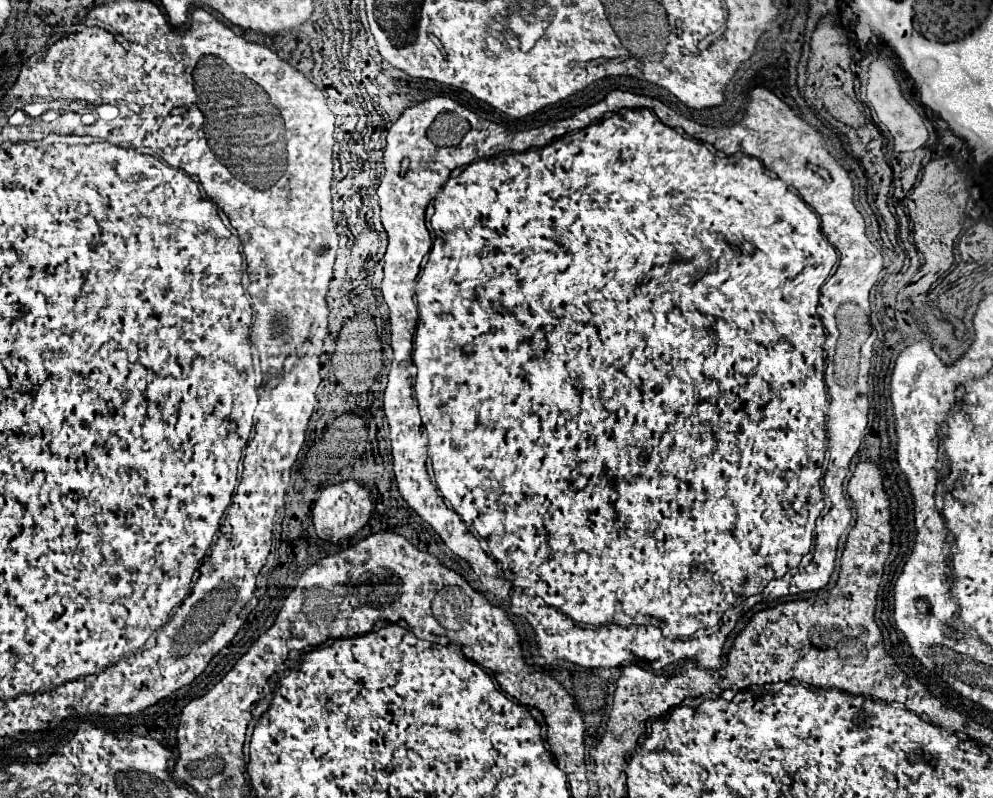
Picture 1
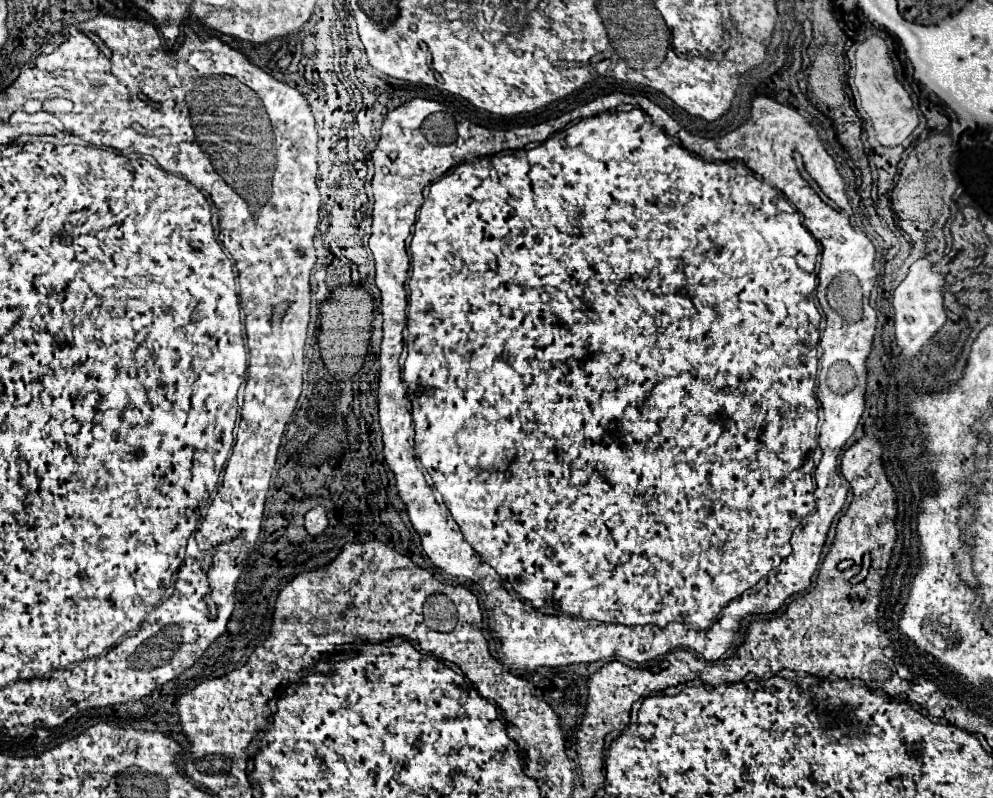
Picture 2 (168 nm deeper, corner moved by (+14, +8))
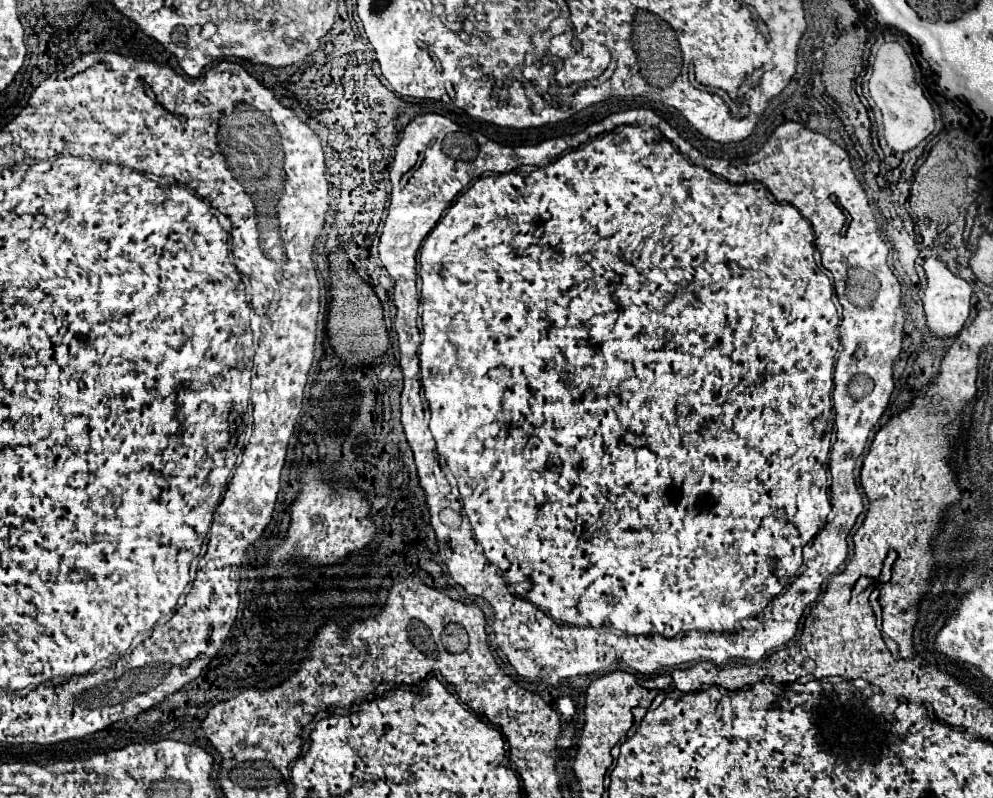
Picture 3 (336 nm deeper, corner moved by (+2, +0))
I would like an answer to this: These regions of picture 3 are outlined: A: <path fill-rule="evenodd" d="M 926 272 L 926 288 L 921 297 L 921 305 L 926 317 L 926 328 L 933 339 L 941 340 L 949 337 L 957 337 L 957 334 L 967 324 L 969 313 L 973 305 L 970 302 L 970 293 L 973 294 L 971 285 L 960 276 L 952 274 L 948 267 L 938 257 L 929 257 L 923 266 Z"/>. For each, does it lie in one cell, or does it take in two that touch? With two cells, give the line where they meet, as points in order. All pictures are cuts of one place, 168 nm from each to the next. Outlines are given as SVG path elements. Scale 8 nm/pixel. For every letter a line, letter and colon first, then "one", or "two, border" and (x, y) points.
A: one

